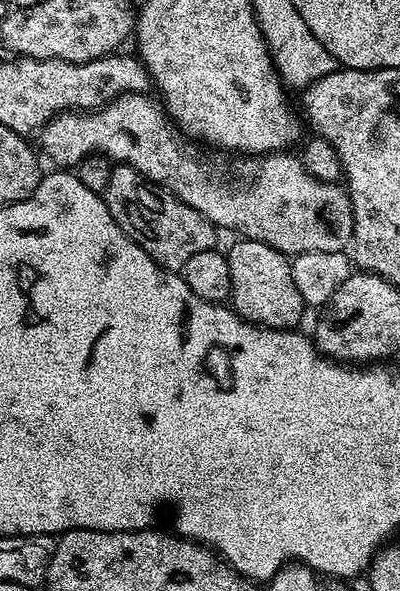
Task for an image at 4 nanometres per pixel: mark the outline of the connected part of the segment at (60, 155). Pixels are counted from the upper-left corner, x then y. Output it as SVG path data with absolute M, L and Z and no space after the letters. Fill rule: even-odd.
M128 92L96 110L66 110L57 113L39 132L40 151L43 156L45 151L46 156L44 159L49 159L53 163L50 165L61 170L76 169L83 158L98 154L117 164L129 164L152 184L166 188L172 196L199 210L199 214L207 217L218 229L226 228L229 232L237 232L233 234L240 234L244 239L270 244L277 252L283 252L290 258L313 251L344 252L352 245L353 204L349 201L348 191L340 183L328 184L307 175L300 159L288 151L271 152L256 158L233 158L229 165L217 164L212 151L196 152L193 149L196 147L169 119L164 107L156 99L153 101L149 98L145 94Z

